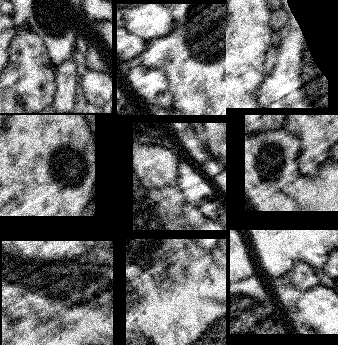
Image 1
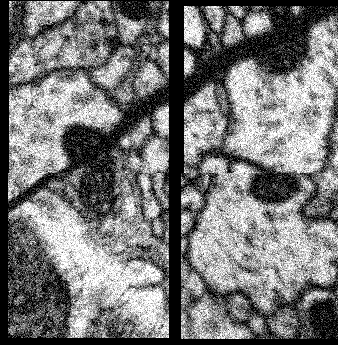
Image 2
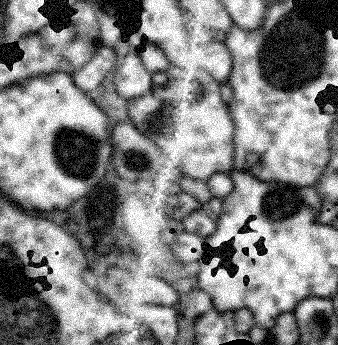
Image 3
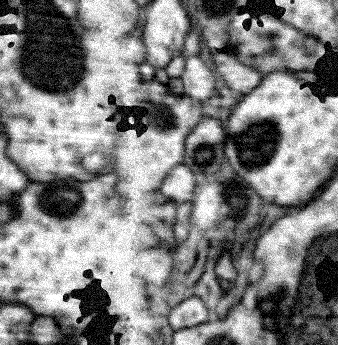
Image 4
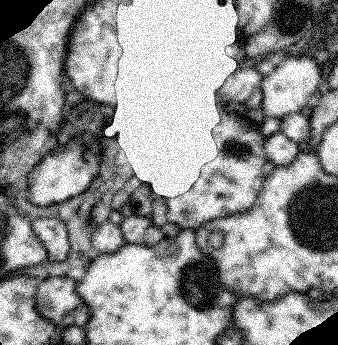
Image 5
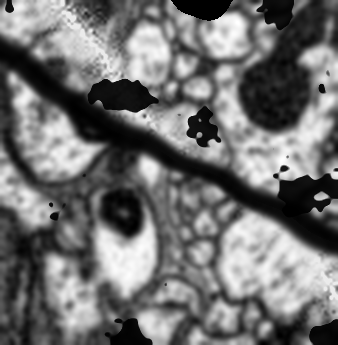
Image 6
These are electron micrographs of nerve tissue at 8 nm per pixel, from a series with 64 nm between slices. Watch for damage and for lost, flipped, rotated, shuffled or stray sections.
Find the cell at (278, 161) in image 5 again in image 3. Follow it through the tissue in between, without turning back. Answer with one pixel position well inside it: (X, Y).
(216, 59)

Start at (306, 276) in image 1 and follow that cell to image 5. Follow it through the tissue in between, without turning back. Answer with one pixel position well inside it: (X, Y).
(80, 317)

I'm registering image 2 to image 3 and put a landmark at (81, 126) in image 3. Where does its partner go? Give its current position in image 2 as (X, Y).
(95, 124)

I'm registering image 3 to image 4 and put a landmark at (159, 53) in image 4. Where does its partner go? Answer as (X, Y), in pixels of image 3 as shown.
(172, 53)

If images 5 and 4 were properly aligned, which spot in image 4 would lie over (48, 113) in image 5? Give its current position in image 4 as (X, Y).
(278, 244)

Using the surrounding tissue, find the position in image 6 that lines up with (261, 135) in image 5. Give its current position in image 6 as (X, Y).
(173, 100)

